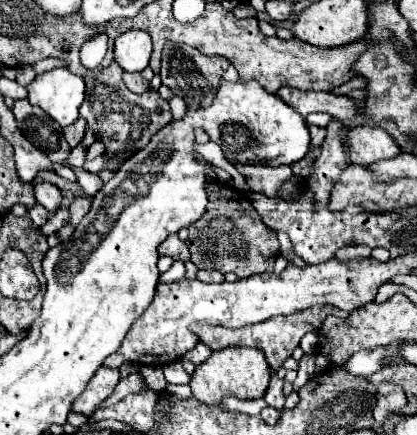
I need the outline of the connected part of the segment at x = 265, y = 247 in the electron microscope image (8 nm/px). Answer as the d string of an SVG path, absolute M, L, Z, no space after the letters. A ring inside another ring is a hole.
M212 182L206 184L206 192L210 194L206 214L188 228L190 234L186 240L186 246L190 250L190 260L194 262L194 266L200 270L220 270L222 274L234 272L238 278L246 278L246 276L262 274L262 272L272 272L274 262L280 252L280 242L276 238L276 232L270 230L260 220L258 212L252 208L252 204L248 200L228 198L226 190L220 188L218 184L212 184ZM216 216L226 216L228 220L232 220L234 230L232 232L210 230L208 222Z

